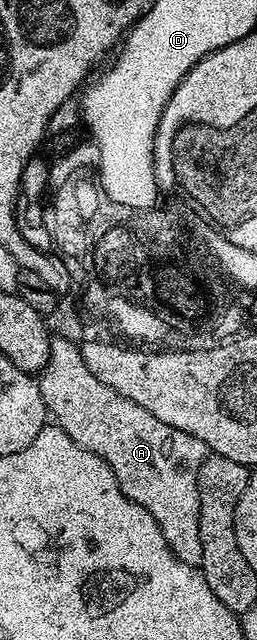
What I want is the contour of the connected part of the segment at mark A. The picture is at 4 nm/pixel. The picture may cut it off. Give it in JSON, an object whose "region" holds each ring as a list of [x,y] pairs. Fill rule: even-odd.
{"region":[[[51,337],[48,362],[37,375],[36,381],[47,415],[61,430],[68,432],[68,436],[72,436],[80,448],[88,448],[88,452],[100,456],[110,465],[124,496],[140,504],[140,508],[144,508],[152,520],[156,520],[168,548],[180,561],[189,566],[201,567],[198,473],[200,464],[208,456],[206,445],[196,440],[196,436],[188,436],[188,432],[180,432],[180,428],[172,428],[172,424],[156,420],[152,412],[140,408],[140,404],[132,404],[128,396],[120,396],[120,392],[108,388],[108,384],[100,384],[100,380],[88,372],[88,364],[84,364],[79,343]]]}

